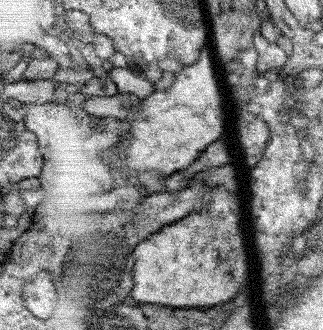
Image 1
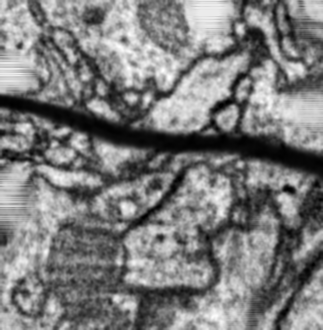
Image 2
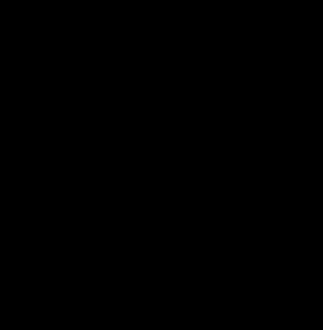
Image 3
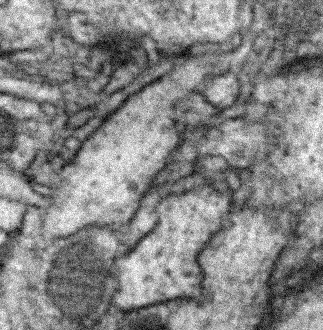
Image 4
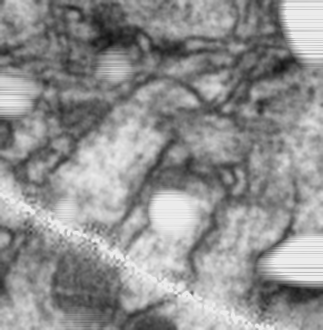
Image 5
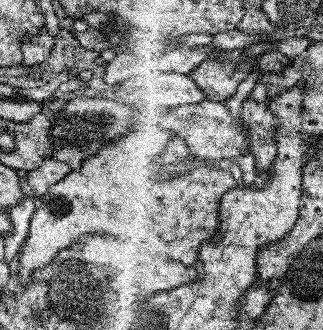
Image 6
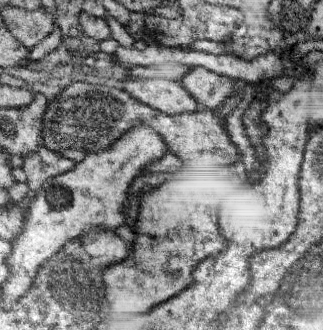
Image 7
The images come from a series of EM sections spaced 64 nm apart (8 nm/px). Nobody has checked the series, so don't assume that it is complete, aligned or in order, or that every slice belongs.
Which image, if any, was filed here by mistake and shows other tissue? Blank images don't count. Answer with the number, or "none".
none

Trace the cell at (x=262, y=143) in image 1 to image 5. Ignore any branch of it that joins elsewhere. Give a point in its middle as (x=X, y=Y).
(x=212, y=137)

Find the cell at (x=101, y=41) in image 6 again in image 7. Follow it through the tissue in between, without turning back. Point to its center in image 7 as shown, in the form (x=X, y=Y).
(x=92, y=27)

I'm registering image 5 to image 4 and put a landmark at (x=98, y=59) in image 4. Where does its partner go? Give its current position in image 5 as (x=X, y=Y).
(x=92, y=56)

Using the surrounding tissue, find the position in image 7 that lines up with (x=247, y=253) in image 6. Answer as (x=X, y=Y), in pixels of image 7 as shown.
(x=246, y=262)

